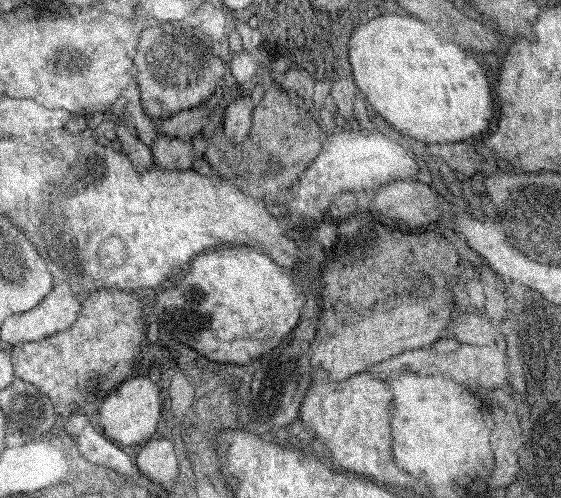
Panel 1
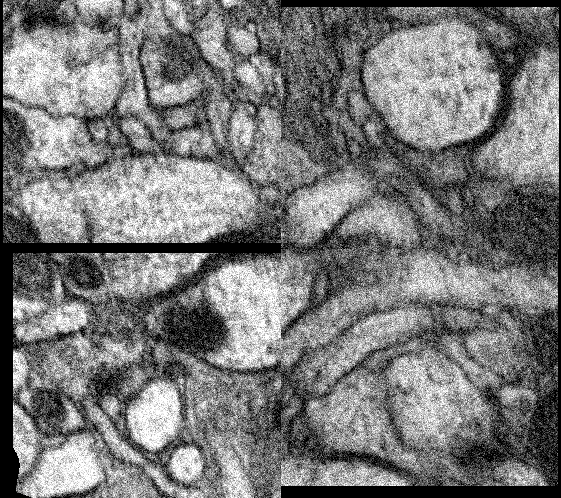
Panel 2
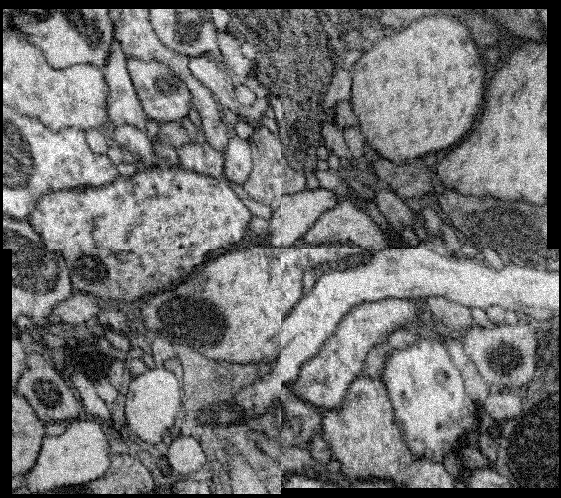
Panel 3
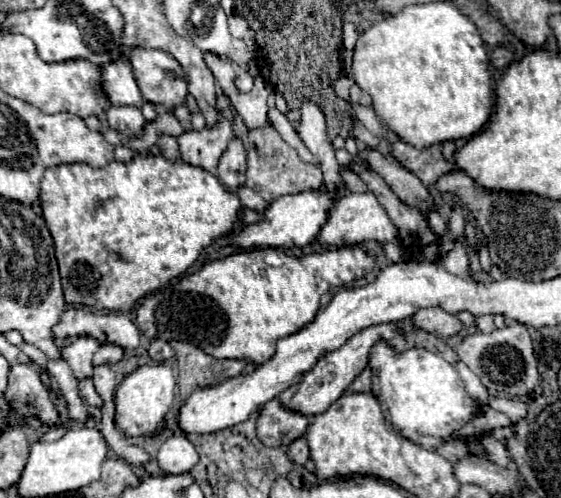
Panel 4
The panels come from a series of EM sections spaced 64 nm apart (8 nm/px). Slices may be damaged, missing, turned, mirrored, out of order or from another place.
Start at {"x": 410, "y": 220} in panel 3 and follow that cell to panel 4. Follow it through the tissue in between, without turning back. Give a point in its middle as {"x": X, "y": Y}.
{"x": 408, "y": 187}

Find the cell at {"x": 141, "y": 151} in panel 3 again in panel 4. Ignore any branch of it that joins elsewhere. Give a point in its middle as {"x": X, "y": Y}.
{"x": 126, "y": 121}

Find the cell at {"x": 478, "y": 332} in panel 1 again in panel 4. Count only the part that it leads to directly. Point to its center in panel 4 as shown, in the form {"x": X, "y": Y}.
{"x": 434, "y": 322}

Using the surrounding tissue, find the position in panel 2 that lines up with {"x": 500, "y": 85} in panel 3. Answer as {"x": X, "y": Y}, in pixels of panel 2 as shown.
{"x": 520, "y": 89}

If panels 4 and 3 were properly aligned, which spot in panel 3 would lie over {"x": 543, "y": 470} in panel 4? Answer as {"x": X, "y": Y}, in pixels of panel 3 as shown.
{"x": 521, "y": 473}

